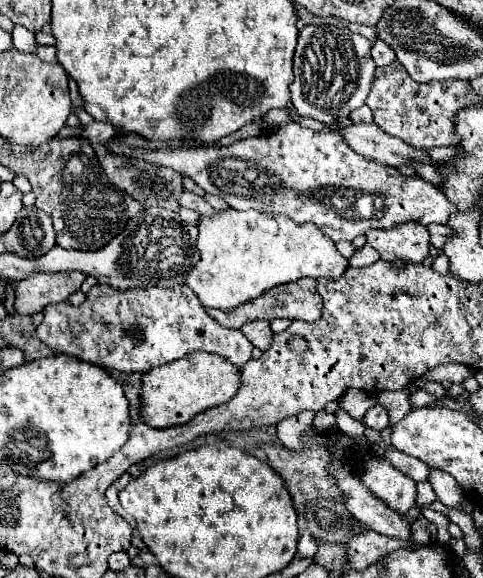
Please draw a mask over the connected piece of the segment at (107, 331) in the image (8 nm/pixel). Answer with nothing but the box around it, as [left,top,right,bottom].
[37,285,253,375]

